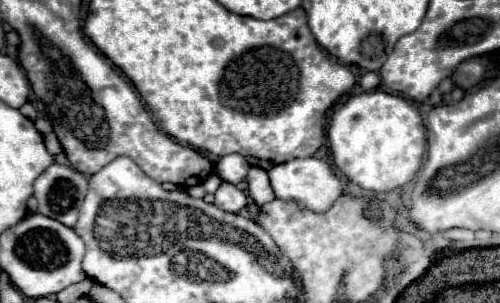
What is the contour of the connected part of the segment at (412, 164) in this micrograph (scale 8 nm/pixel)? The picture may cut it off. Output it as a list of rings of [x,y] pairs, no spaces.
[[[374,90],[374,92],[362,92],[358,96],[352,96],[340,110],[332,114],[332,120],[328,126],[328,142],[330,142],[336,168],[350,182],[370,192],[388,192],[410,182],[418,172],[426,150],[426,130],[424,130],[420,112],[406,98]]]

